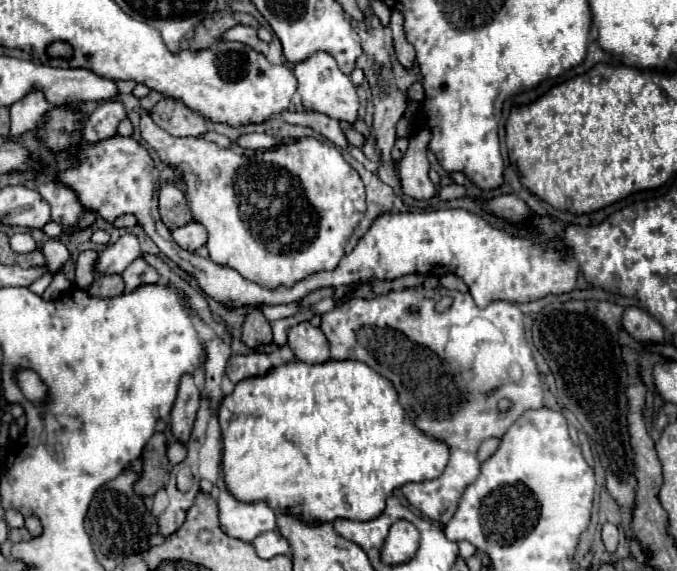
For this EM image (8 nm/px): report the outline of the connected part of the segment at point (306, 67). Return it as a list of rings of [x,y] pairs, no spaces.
[[[326,52],[312,54],[308,60],[294,66],[294,76],[298,80],[298,94],[302,98],[302,104],[306,110],[314,110],[320,114],[326,114],[330,118],[336,118],[340,122],[354,124],[358,118],[358,96],[356,86],[350,82],[348,76],[340,72],[334,58]]]

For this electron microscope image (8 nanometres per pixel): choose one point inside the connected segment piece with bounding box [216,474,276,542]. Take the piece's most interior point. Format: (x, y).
(244, 521)

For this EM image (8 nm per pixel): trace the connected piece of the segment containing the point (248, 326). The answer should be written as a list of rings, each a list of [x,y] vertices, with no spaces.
[[[256,308],[250,314],[246,314],[246,320],[242,324],[242,342],[248,348],[256,348],[260,344],[272,342],[272,328],[270,322],[264,318],[264,314]]]

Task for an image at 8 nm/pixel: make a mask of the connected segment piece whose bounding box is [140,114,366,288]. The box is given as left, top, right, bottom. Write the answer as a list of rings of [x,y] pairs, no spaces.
[[[148,114],[142,116],[140,132],[166,164],[176,166],[182,172],[188,186],[188,206],[192,216],[208,230],[206,246],[210,258],[220,266],[240,272],[242,278],[256,282],[262,288],[294,286],[310,274],[334,270],[344,256],[346,240],[364,216],[366,194],[358,172],[342,158],[342,152],[336,146],[322,140],[298,138],[294,144],[280,144],[274,146],[274,150],[258,152],[256,162],[252,162],[232,148],[218,148],[204,138],[170,136],[156,126]]]

